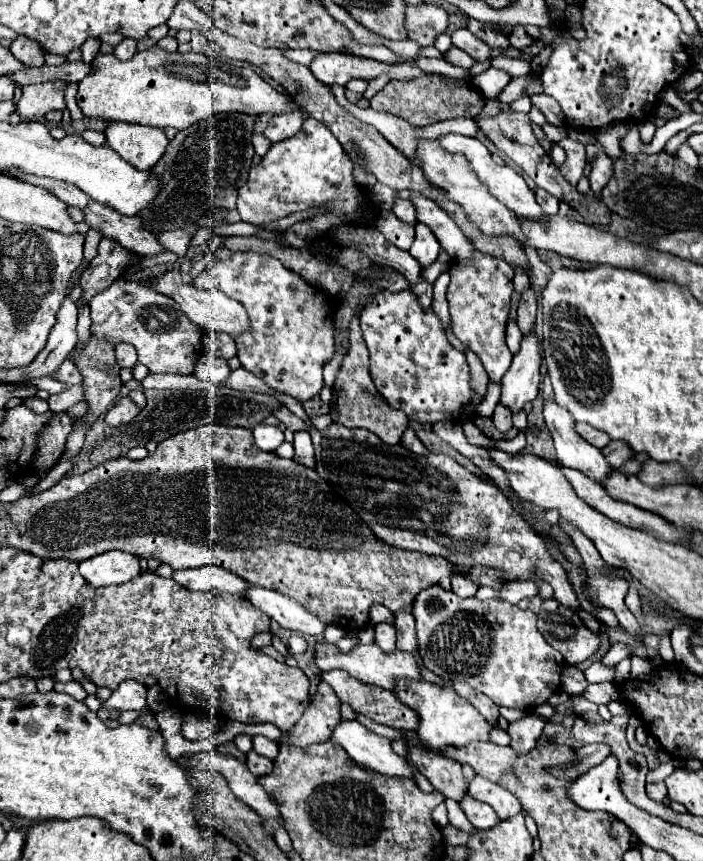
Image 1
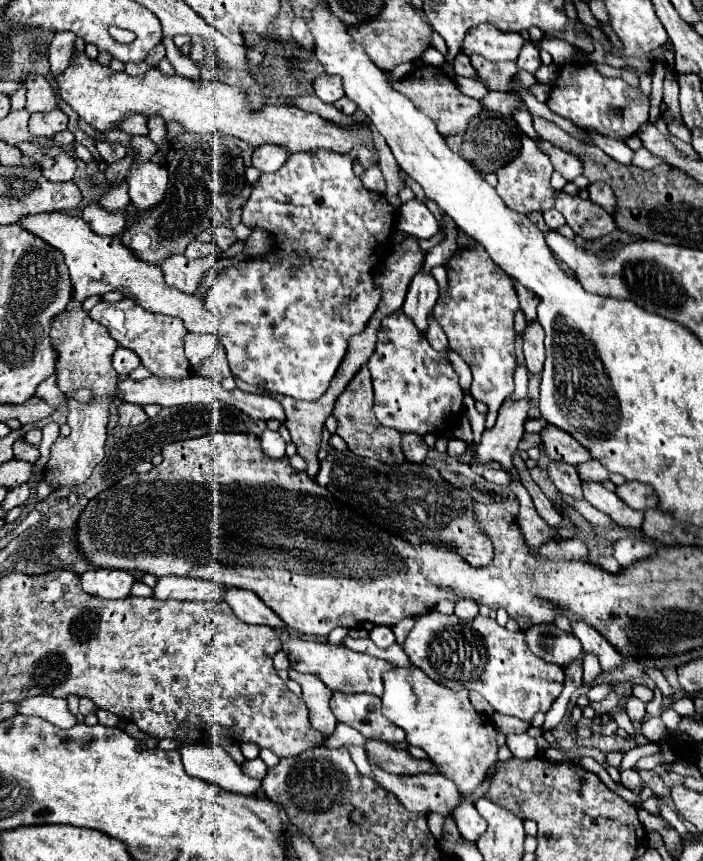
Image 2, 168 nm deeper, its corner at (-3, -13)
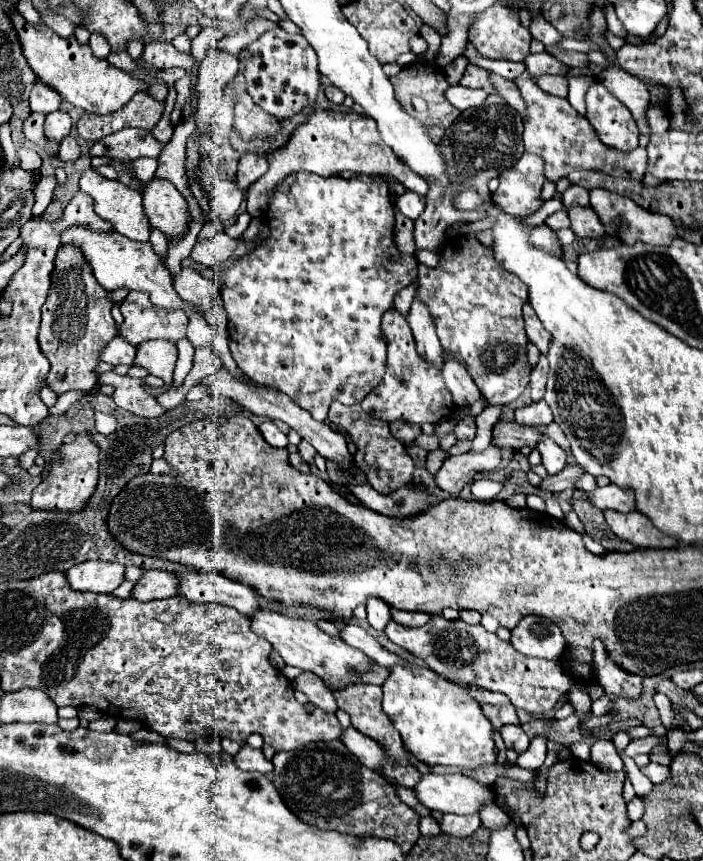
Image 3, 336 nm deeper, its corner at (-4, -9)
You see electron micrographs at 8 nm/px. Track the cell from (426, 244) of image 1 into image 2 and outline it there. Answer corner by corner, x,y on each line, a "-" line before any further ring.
424,268
416,272
408,286
408,294
404,300
404,314
414,320
414,324
424,332
428,326
428,316
432,314
432,308
438,300
438,284
432,276
432,272
426,272

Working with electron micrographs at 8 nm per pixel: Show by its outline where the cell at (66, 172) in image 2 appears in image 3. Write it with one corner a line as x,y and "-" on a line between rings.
43,176
39,186
35,188
35,204
33,204
32,214
33,216
41,216
45,212
45,208
49,206
51,202
51,196
53,196
53,190
55,190
57,182
55,182
55,176

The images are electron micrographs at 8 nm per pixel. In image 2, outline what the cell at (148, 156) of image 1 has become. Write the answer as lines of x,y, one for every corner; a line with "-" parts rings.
152,160
132,162
126,174
126,182
132,204
140,210
146,210
162,202
168,184
168,172
166,166

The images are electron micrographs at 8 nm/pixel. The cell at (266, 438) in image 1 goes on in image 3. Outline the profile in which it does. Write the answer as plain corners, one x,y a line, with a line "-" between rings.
269,420
269,422
263,422
257,426
257,430
261,432
261,436
265,438
265,442
273,448
287,448
287,436

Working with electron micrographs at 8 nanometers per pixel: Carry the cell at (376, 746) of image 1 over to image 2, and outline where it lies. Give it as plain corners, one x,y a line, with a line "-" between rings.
370,762
372,780
396,794
406,810
410,812
440,812
448,816
460,802
460,792
456,784
444,776
436,774
416,774
416,776
402,776
402,774
386,774
380,764

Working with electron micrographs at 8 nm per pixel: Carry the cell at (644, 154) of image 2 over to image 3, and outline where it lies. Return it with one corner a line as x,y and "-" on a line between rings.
523,72
519,78
513,80
521,92
521,98
527,106
527,118
523,120
525,124
525,130
523,130
523,142
525,142
525,152
533,152
537,156
543,158
545,162
545,168
543,168
543,174
549,182
557,182
559,178
567,176
571,170
601,170
603,174
609,174
609,176
623,176
623,178
635,178
635,180
641,180
643,174
645,174
645,168
647,168
647,150
645,148
635,148
631,152
619,152
619,150
613,150
613,148
607,148
601,144
601,140
597,138
593,126
589,124
589,120
585,116
581,116
565,98
557,98
553,94
547,94
543,92
537,84
535,84
535,78
529,74
529,72

